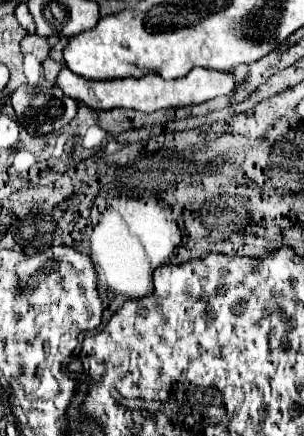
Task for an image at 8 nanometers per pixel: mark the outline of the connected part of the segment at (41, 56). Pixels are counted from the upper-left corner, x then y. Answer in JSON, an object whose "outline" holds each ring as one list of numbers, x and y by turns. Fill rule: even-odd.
{"outline":[[27,35,21,43,21,51,27,55,27,53,33,53,39,61,45,61,49,57,49,51,51,51,51,45,45,37,39,37,39,35]]}

